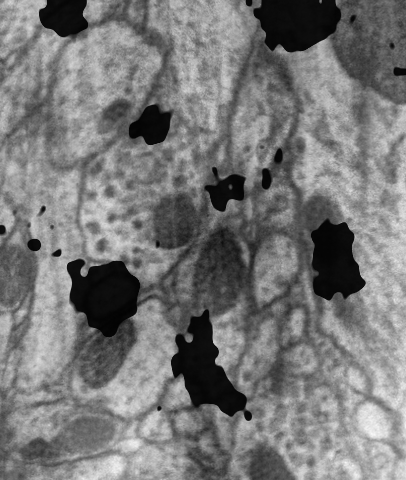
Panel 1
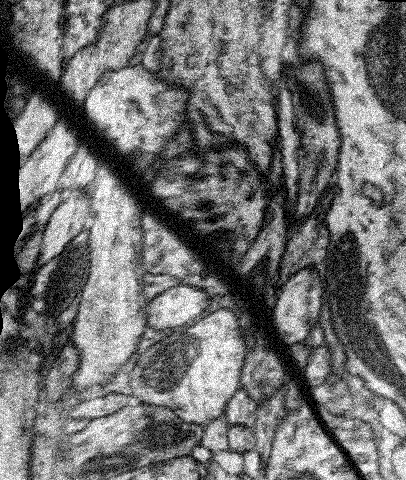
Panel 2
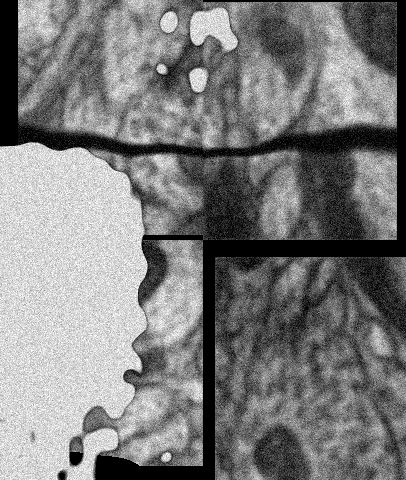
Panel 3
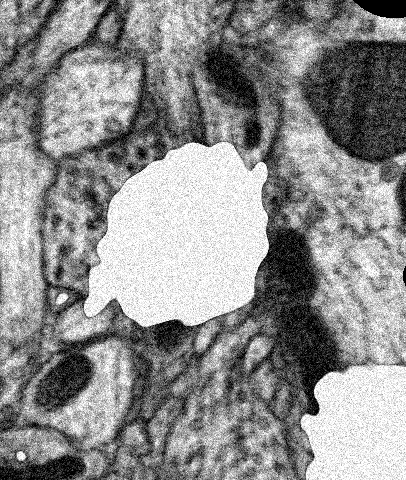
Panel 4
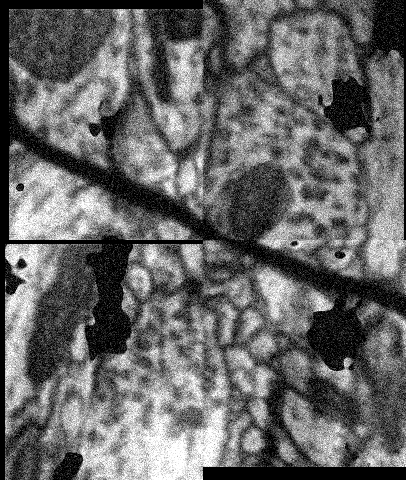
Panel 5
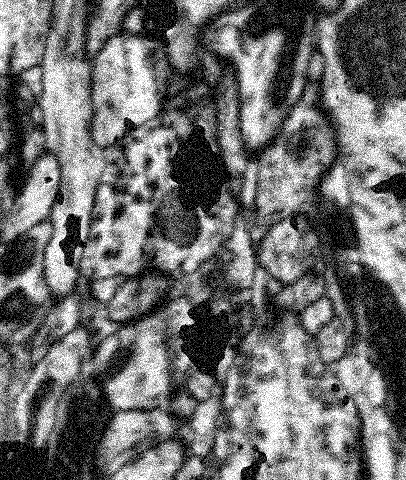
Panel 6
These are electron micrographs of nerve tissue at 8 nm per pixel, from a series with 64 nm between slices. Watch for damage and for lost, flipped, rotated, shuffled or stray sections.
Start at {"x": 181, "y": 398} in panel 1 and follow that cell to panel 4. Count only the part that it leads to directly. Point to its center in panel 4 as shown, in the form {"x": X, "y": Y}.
{"x": 134, "y": 435}

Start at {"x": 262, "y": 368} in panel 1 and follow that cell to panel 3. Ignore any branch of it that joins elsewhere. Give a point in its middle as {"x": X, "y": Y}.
{"x": 293, "y": 282}

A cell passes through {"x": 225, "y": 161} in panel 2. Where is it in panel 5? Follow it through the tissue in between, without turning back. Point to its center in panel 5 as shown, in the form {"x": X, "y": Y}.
{"x": 283, "y": 172}

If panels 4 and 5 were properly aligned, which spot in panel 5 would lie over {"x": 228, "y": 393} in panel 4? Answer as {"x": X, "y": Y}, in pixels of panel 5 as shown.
{"x": 162, "y": 325}

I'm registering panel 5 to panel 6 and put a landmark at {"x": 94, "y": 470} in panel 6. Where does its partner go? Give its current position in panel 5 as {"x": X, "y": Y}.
{"x": 360, "y": 419}

